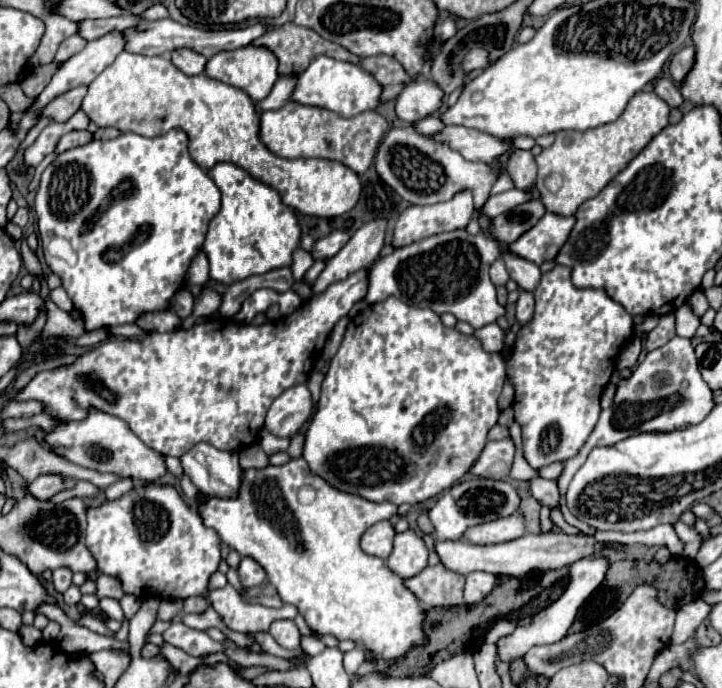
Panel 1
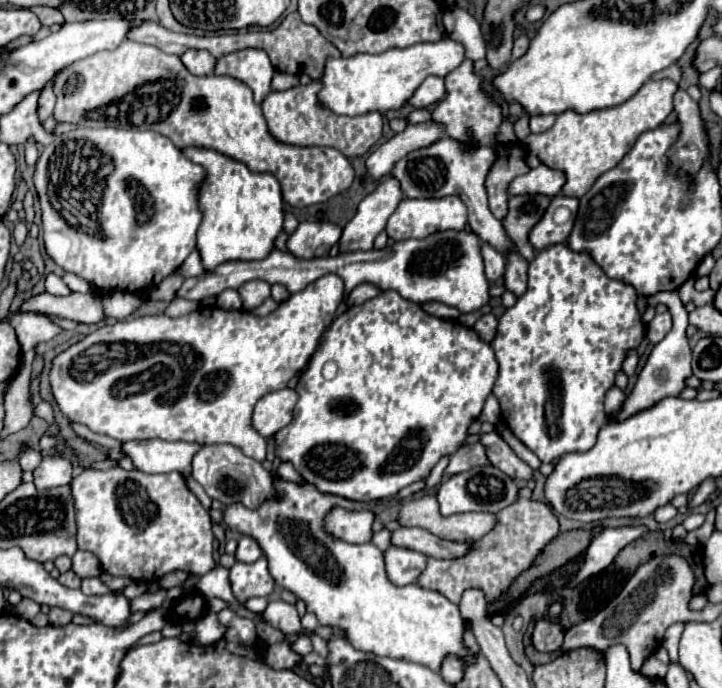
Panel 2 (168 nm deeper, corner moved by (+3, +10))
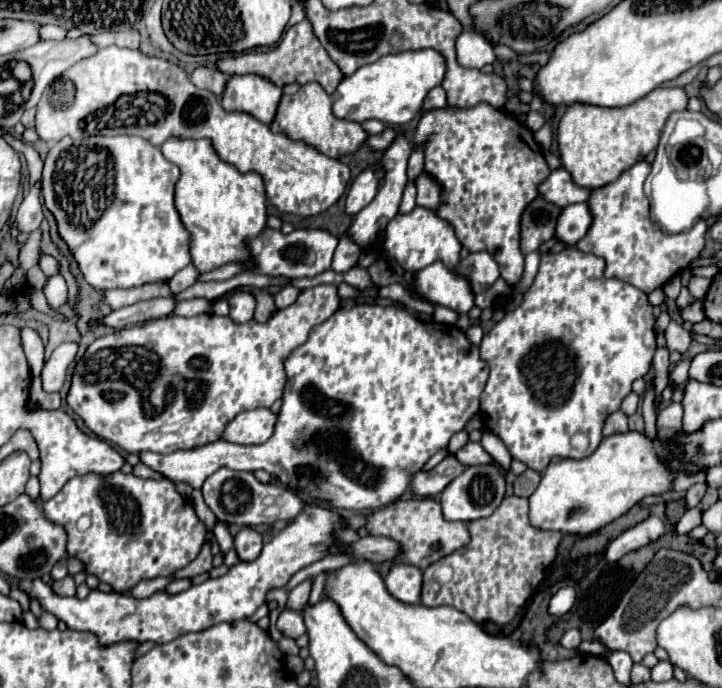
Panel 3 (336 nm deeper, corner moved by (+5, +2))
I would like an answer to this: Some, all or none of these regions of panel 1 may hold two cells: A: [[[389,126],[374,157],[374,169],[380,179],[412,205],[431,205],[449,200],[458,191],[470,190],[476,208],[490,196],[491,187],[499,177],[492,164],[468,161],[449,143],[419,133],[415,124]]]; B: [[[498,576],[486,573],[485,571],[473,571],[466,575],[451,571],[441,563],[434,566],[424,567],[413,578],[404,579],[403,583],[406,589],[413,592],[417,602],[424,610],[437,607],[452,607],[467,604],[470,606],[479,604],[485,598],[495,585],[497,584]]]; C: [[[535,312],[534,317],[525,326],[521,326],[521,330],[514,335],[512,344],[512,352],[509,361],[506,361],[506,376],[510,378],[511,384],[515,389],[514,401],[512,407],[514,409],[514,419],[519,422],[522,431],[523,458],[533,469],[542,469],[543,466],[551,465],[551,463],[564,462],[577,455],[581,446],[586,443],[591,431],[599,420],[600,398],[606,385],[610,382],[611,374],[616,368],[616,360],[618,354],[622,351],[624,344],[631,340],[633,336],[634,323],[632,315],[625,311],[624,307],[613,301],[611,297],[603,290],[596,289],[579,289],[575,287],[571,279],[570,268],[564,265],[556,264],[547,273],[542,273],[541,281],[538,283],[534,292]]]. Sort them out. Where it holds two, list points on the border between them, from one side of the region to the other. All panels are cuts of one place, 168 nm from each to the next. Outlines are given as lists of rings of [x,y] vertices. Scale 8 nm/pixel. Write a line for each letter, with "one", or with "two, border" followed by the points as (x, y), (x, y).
A: one
B: two, border (466, 576), (463, 584), (464, 603)
C: one

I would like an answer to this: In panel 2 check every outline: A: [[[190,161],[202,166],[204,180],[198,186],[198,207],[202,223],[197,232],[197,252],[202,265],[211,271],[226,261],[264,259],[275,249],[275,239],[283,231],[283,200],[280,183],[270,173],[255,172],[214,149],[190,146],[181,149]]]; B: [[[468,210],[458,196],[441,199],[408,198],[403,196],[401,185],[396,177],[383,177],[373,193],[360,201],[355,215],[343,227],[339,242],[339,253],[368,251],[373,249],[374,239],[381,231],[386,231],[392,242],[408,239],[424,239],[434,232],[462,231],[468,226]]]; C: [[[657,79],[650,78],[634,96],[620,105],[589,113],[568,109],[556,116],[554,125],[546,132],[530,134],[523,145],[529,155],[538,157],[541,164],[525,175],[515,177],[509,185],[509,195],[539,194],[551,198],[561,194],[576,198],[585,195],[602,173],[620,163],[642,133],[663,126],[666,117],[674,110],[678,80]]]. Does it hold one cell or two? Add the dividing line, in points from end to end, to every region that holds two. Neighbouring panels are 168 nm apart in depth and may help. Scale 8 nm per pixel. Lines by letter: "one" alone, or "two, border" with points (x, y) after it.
A: one
B: two, border (403, 196), (387, 219), (385, 229)
C: two, border (541, 164), (551, 168), (558, 168), (564, 174), (565, 180), (561, 187), (562, 193)

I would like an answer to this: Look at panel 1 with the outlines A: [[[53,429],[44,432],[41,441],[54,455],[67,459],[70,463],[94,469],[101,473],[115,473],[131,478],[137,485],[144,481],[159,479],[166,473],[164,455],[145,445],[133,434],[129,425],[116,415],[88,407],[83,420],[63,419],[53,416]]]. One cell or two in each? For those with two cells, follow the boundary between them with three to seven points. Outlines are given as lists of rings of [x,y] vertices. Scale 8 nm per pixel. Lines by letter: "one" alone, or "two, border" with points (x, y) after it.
A: one

